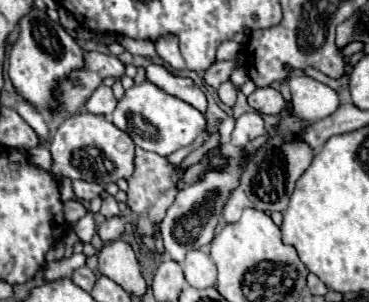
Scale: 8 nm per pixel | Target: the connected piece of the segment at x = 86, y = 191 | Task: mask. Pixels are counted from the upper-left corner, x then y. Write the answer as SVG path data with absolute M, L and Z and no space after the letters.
M73 180L73 192L77 200L85 200L91 202L95 196L99 196L103 192L103 188L95 182L85 182L85 180Z

